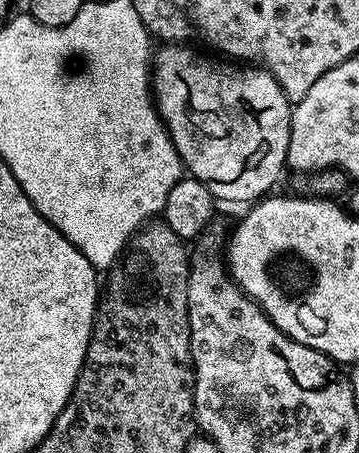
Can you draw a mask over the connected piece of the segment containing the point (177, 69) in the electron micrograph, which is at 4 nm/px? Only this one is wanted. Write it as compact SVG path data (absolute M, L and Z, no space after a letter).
M169 43L166 44L164 47L165 49L161 49L158 51L156 50L155 53L155 60L152 62L151 65L151 88L153 91L153 99L157 107L157 113L161 116L161 121L165 124L165 129L169 133L169 138L171 139L171 143L175 143L175 151L179 151L179 155L181 156L181 164L187 170L188 176L194 177L195 179L199 179L199 183L203 183L206 185L210 191L212 191L214 198L218 202L221 201L249 201L248 203L256 202L258 199L264 198L266 194L270 192L269 189L272 187L273 184L276 183L277 180L281 177L281 172L286 172L287 166L285 163L285 156L287 155L287 143L289 142L289 115L291 112L291 102L285 98L284 91L279 87L279 83L276 81L271 74L266 71L266 69L262 69L260 67L254 67L248 63L230 63L228 60L225 59L217 59L221 61L212 61L209 57L200 57L199 54L196 53L195 50L189 49L193 47L186 47L184 44L181 43Z

